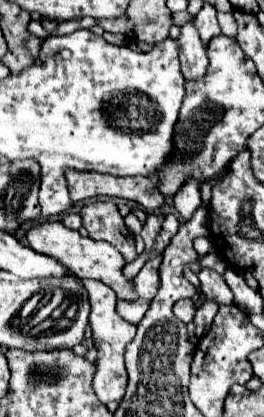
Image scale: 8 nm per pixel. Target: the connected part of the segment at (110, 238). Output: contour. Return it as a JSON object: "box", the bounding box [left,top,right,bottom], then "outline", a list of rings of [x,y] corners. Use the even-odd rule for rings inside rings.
{"box":[80,201,136,263],"outline":[[[112,201],[88,203],[82,207],[80,217],[82,217],[82,225],[86,227],[90,239],[106,241],[106,243],[114,245],[128,263],[136,259],[134,235],[124,225],[124,219],[118,213],[116,203],[112,203]]]}

